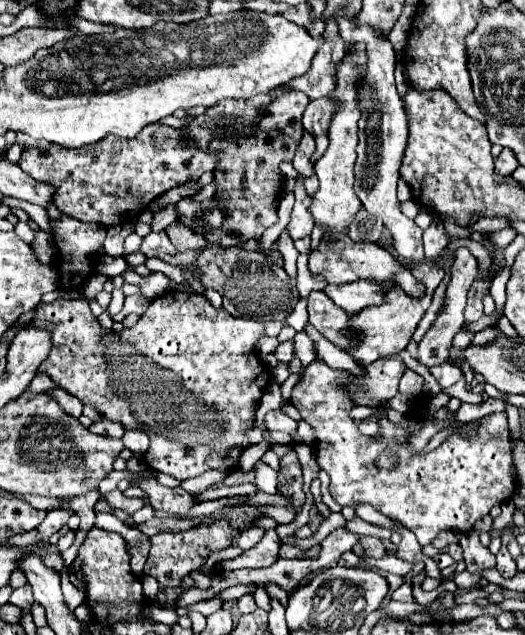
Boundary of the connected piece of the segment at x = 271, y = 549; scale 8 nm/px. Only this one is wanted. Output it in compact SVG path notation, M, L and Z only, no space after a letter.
M269 529L265 533L265 537L257 543L257 547L245 551L241 557L233 559L233 561L223 561L221 567L225 571L231 569L253 569L253 567L269 567L277 561L277 551L279 551L279 537L273 529Z

